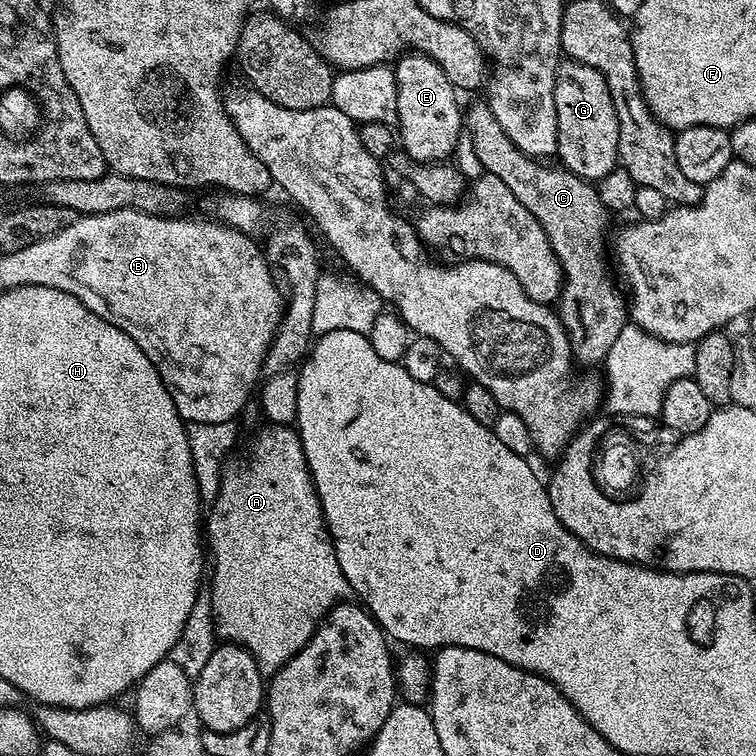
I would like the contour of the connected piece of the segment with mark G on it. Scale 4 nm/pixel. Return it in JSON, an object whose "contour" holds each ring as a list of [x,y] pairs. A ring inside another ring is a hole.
{"contour":[[[565,59],[558,71],[556,71],[556,85],[554,86],[554,110],[558,114],[558,142],[556,143],[556,156],[559,163],[569,172],[578,174],[578,178],[598,182],[610,174],[610,170],[618,167],[620,155],[618,154],[618,114],[614,114],[614,98],[610,98],[610,86],[606,86],[606,78],[594,66],[586,66],[577,60]]]}

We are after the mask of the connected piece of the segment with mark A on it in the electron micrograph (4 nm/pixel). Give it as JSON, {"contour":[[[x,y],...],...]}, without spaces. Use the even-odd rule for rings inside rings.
{"contour":[[[268,424],[265,432],[252,444],[252,449],[248,452],[245,460],[240,460],[237,464],[229,463],[223,470],[221,478],[220,493],[210,504],[212,513],[206,516],[206,548],[210,553],[210,589],[212,592],[212,612],[217,637],[221,641],[229,644],[237,644],[246,649],[256,663],[260,666],[260,671],[265,677],[271,678],[310,638],[316,633],[316,628],[323,620],[325,614],[335,605],[343,604],[353,595],[350,582],[346,582],[346,574],[342,574],[342,566],[338,566],[336,548],[332,544],[332,538],[328,534],[328,525],[324,523],[324,511],[320,505],[320,499],[316,493],[316,487],[312,481],[312,475],[306,462],[306,454],[302,450],[300,433],[295,427],[287,424]]]}

